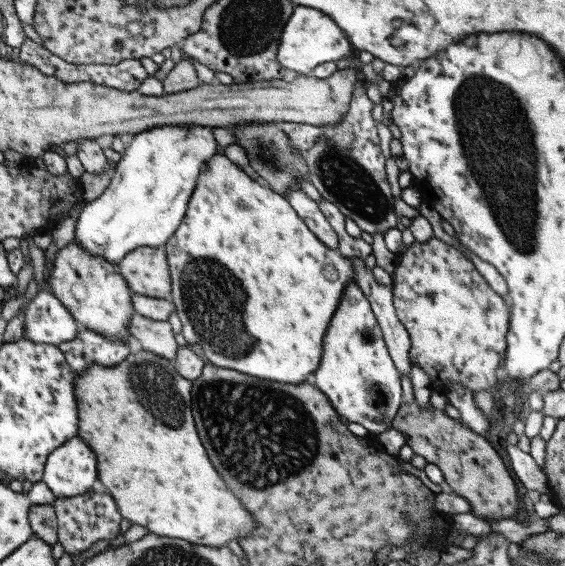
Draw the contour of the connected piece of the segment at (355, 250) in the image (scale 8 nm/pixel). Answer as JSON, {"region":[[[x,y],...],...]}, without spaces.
{"region":[[[322,200],[322,202],[318,202],[318,206],[320,206],[322,214],[326,216],[326,220],[330,222],[330,226],[336,230],[336,236],[338,236],[338,246],[336,246],[336,250],[338,250],[338,254],[342,254],[342,256],[348,258],[348,260],[360,258],[362,262],[364,262],[368,256],[372,256],[372,244],[366,244],[364,240],[354,240],[354,238],[350,238],[350,236],[346,234],[346,226],[344,226],[346,216],[340,214],[340,210],[338,210],[336,204],[332,204],[332,202],[328,202],[328,200]]]}

